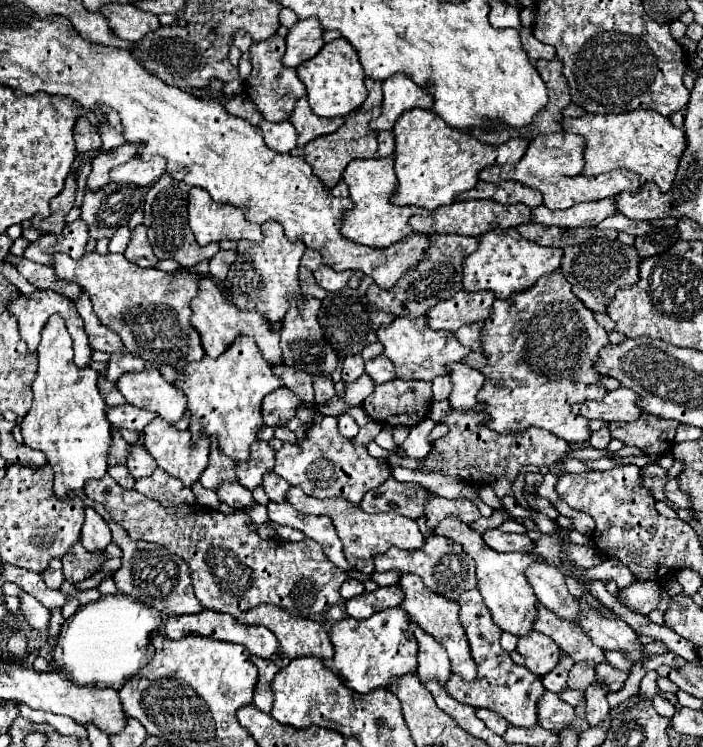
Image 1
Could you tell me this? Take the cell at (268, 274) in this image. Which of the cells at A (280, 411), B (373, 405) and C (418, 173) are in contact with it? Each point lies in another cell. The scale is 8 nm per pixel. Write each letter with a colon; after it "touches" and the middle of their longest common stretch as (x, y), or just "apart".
A: apart
B: apart
C: apart

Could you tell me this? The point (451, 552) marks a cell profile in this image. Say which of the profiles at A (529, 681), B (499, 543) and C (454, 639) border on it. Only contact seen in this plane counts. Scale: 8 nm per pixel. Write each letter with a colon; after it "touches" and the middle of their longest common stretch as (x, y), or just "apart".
A: touches (466, 590)
B: apart
C: touches (428, 586)

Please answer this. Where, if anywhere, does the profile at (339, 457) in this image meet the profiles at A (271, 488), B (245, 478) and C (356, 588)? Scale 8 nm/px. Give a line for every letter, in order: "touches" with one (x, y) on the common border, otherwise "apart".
A: touches (281, 477)
B: touches (274, 460)
C: apart

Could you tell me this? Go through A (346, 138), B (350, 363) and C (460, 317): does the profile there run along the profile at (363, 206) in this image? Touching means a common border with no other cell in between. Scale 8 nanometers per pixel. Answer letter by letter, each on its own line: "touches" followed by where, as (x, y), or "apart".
A: touches (354, 160)
B: apart
C: apart

